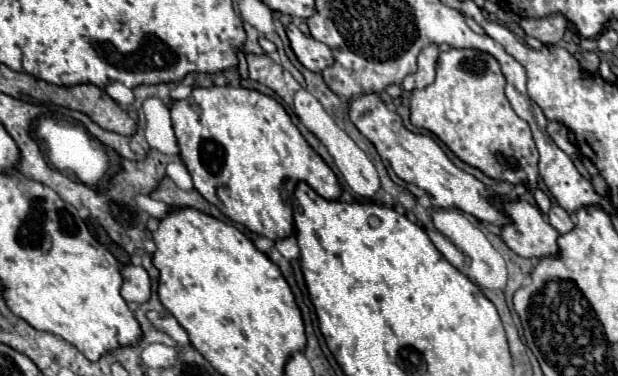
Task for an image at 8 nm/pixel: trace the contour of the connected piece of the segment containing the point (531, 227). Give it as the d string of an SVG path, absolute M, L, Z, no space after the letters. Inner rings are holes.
M522 200L498 204L512 220L502 228L502 240L522 258L554 258L558 256L558 230L552 228L542 212Z

